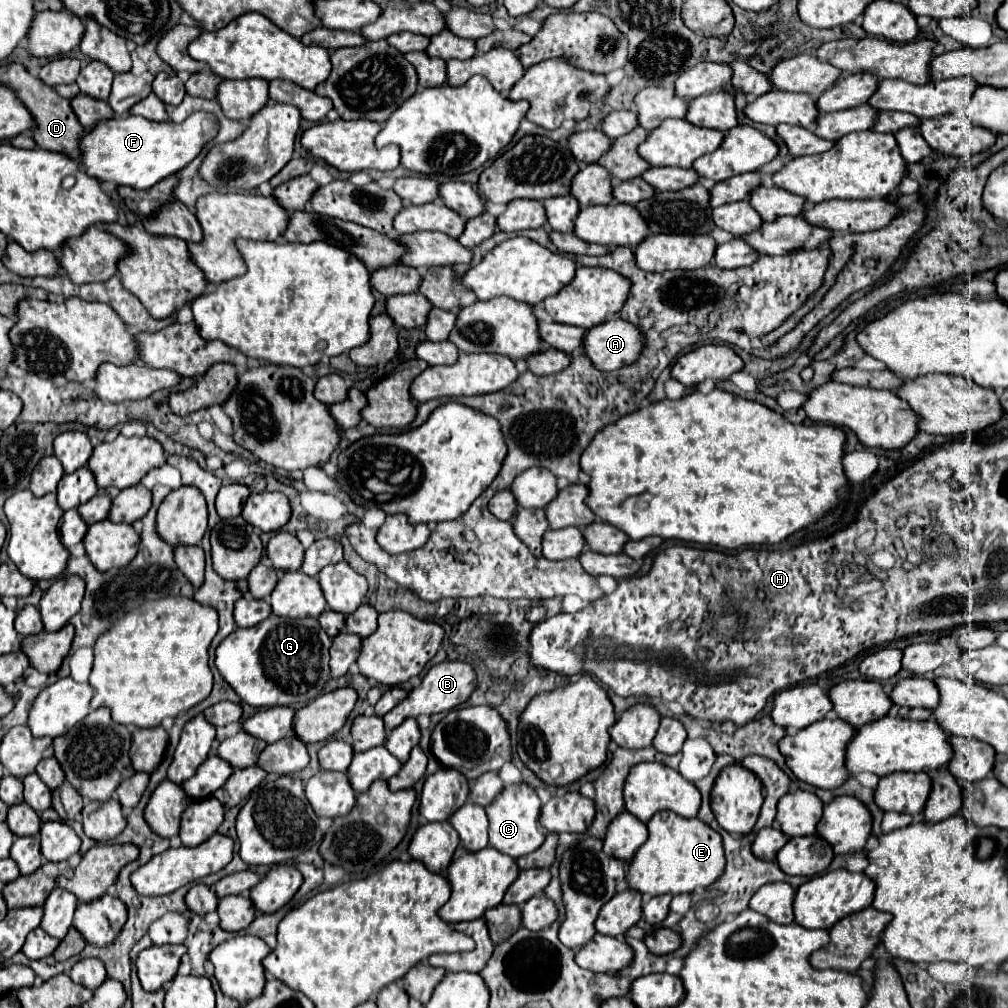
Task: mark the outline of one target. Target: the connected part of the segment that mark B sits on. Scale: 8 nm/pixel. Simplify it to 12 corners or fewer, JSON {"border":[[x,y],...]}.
{"border":[[466,662],[434,664],[420,686],[384,716],[406,718],[448,712],[476,688]]}

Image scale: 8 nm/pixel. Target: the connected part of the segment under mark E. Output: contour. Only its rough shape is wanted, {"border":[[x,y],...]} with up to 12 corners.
{"border":[[656,812],[628,862],[642,894],[706,888],[722,838],[698,818]]}

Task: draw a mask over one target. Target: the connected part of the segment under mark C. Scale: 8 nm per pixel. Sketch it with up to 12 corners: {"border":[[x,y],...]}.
{"border":[[528,784],[488,804],[488,846],[512,858],[538,850],[542,802]]}

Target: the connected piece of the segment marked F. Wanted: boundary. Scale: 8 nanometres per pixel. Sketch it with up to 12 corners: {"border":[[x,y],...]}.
{"border":[[102,120],[80,142],[102,182],[148,190],[218,134],[182,124]]}

